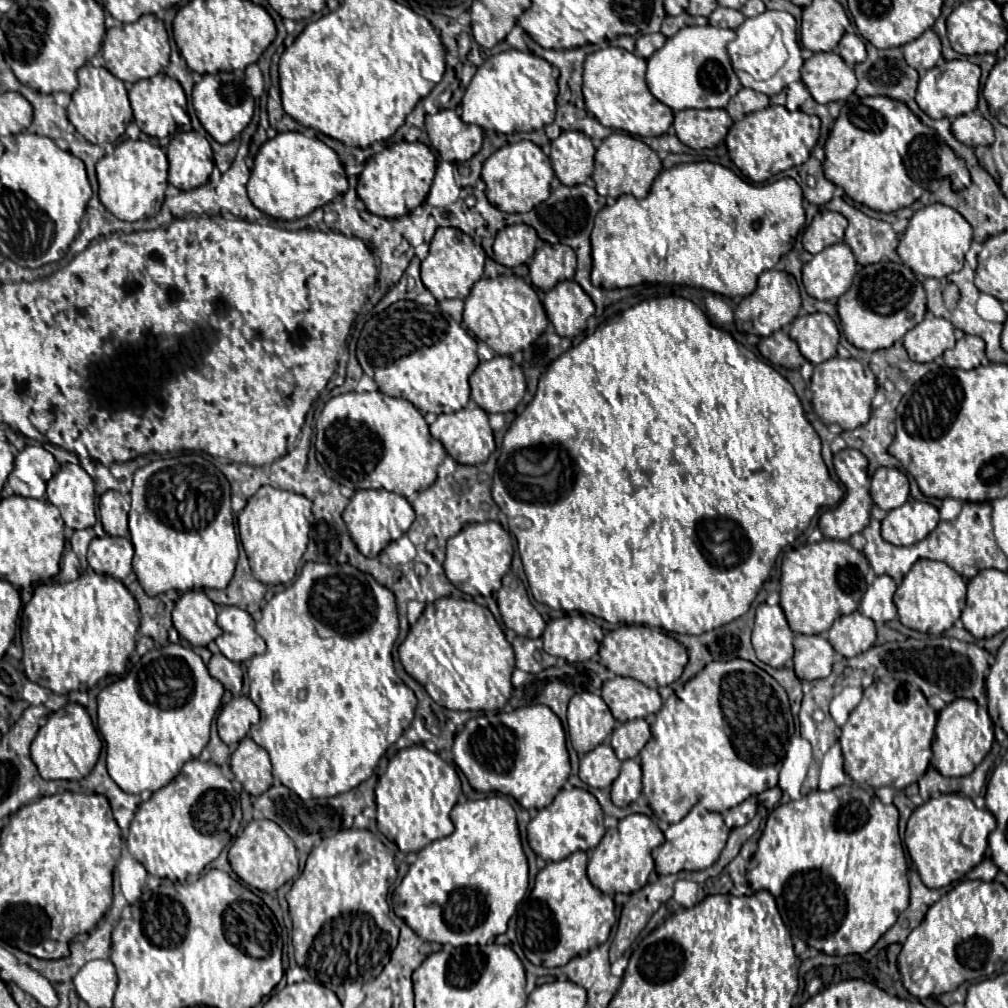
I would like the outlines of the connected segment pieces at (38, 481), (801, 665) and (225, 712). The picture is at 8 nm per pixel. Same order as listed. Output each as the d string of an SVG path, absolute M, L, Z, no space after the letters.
M25 446L15 456L15 468L9 474L9 486L15 494L27 498L43 498L57 464L43 446Z
M797 634L795 646L795 674L801 680L819 680L831 674L835 650L823 636Z
M247 696L233 698L217 716L217 730L225 744L235 744L245 738L249 728L259 722L259 708Z

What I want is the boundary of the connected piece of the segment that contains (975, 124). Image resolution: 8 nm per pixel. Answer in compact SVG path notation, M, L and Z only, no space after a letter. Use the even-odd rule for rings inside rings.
M971 112L955 118L951 122L951 132L965 146L991 146L993 144L993 126L981 114Z

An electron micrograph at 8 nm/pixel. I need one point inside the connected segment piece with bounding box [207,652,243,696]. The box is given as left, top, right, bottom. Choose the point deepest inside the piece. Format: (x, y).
(228, 673)

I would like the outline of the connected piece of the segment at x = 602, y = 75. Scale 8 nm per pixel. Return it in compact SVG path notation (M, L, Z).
M603 48L585 58L583 100L587 110L607 128L623 130L633 136L661 136L673 124L673 112L659 102L645 84L647 60L623 48Z

